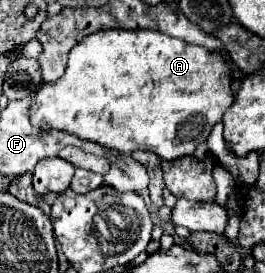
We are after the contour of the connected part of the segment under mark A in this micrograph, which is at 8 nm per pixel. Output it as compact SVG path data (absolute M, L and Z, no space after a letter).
M103 30L103 32L91 34L91 36L83 38L79 44L75 44L75 48L69 52L67 70L59 80L43 82L35 90L35 100L31 102L31 124L39 130L61 130L61 132L67 132L67 134L75 134L83 140L91 140L91 142L95 142L103 148L115 150L117 154L131 154L133 150L149 150L149 152L157 154L163 160L175 160L179 156L191 156L195 152L197 144L207 140L211 128L221 120L223 108L227 108L227 104L231 104L231 76L229 76L229 66L227 66L225 58L219 52L209 52L207 48L181 42L177 38L161 34L157 30L139 30L139 32Z

